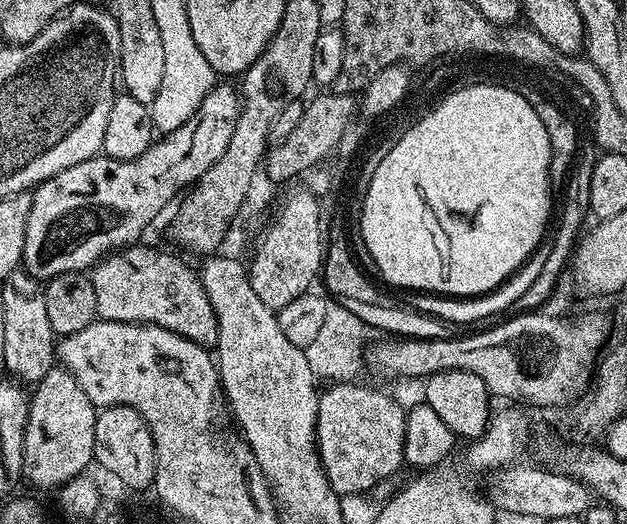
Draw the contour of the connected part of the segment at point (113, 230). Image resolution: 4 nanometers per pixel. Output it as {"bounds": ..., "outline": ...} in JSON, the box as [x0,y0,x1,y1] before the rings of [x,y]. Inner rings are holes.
{"bounds":[22,82,241,282],"outline":[[[228,82],[216,87],[202,98],[202,106],[178,130],[163,133],[141,156],[133,160],[115,160],[103,154],[91,156],[78,166],[70,166],[58,175],[35,185],[31,193],[32,205],[26,218],[26,246],[22,261],[23,271],[41,282],[67,272],[81,272],[100,263],[105,256],[127,248],[139,241],[140,236],[152,224],[152,219],[171,202],[175,201],[189,186],[196,183],[226,154],[230,138],[234,138],[234,126],[238,122],[241,99],[237,89]]]}

